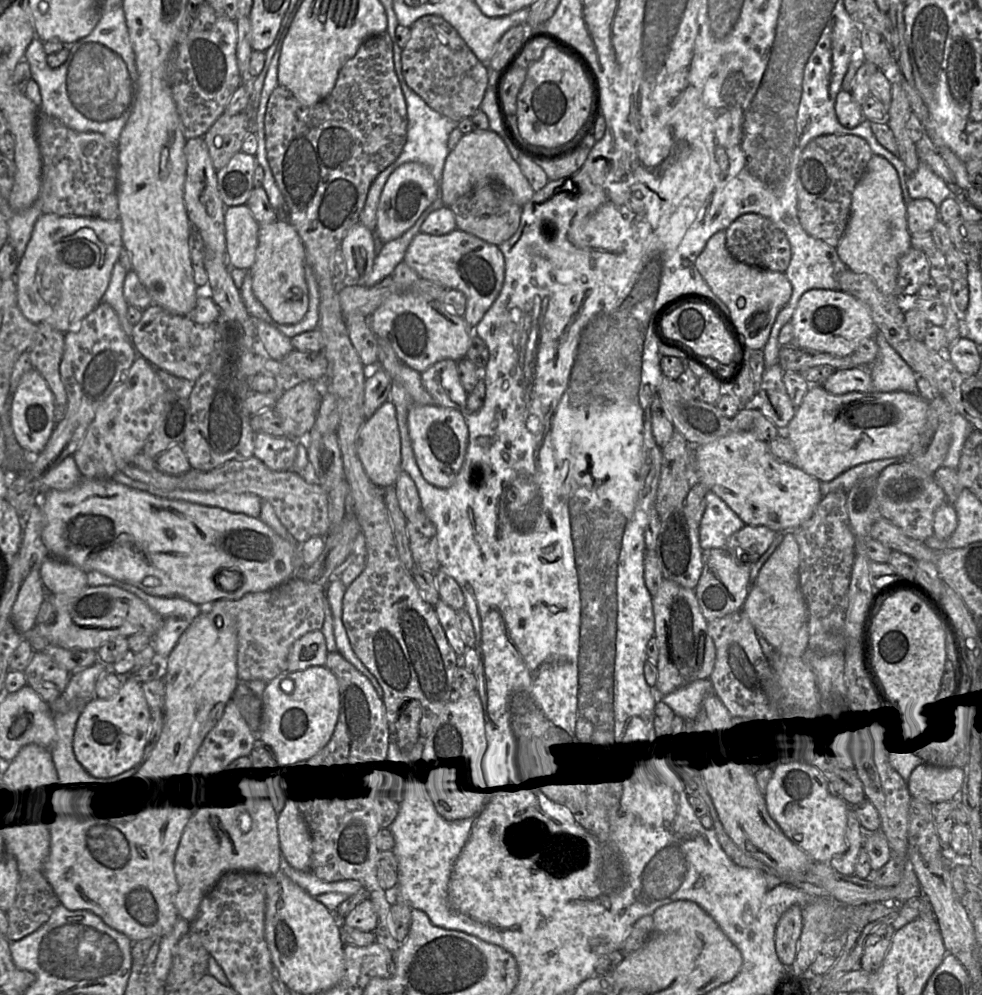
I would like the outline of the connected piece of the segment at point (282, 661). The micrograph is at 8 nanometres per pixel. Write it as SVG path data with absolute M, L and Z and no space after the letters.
M292 576L267 591L247 593L239 600L216 600L199 606L202 606L204 611L222 617L229 615L236 620L239 680L263 680L269 683L287 671L288 655L293 643L308 632L321 630L325 619L324 589Z

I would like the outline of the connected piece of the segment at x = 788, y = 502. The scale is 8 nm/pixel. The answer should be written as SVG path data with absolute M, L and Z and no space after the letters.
M746 432L732 433L711 443L696 446L697 482L706 485L719 496L746 525L765 526L777 533L791 532L808 520L823 496L820 481L797 466L777 460L770 452L768 442Z

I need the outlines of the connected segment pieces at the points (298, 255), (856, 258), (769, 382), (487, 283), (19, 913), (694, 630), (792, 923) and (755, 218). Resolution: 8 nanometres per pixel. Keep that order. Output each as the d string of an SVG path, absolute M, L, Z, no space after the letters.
M278 219L274 223L259 225L255 262L248 270L253 294L275 322L296 324L303 319L309 307L304 245L293 225L287 220Z
M872 155L852 193L850 217L837 254L847 269L870 276L884 294L899 297L898 262L912 247L910 235L899 176L886 159Z
M779 364L765 368L753 408L759 409L778 429L786 430L796 413L783 382L784 370Z
M459 229L445 235L418 233L408 246L403 262L420 278L432 281L446 289L461 291L467 300L463 318L471 328L476 327L491 308L504 282L505 260L499 247Z
M42 871L20 874L15 901L6 912L6 938L10 942L16 941L37 930L58 903L59 899Z
M663 579L652 601L653 638L659 649L657 683L653 689L658 697L663 697L694 681L708 679L715 665L716 649L694 589Z
M793 905L780 917L775 931L775 951L780 962L791 967L803 928L802 907Z
M746 213L739 216L725 230L726 246L731 256L749 266L784 272L791 260L791 246L787 236L777 228L769 219L754 213Z

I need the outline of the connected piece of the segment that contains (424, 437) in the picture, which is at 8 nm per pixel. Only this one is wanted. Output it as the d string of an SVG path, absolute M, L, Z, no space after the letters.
M413 405L407 416L409 436L424 479L439 488L450 487L465 459L469 432L466 412L436 405Z

